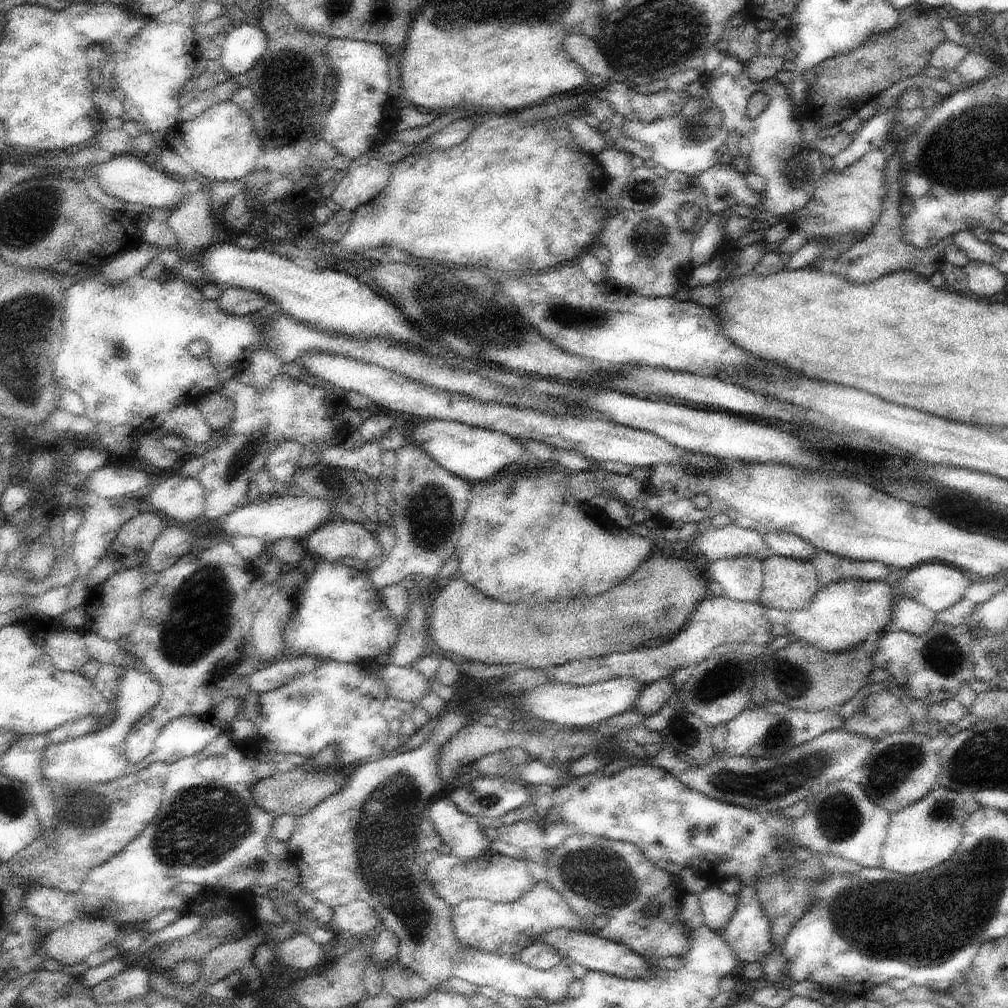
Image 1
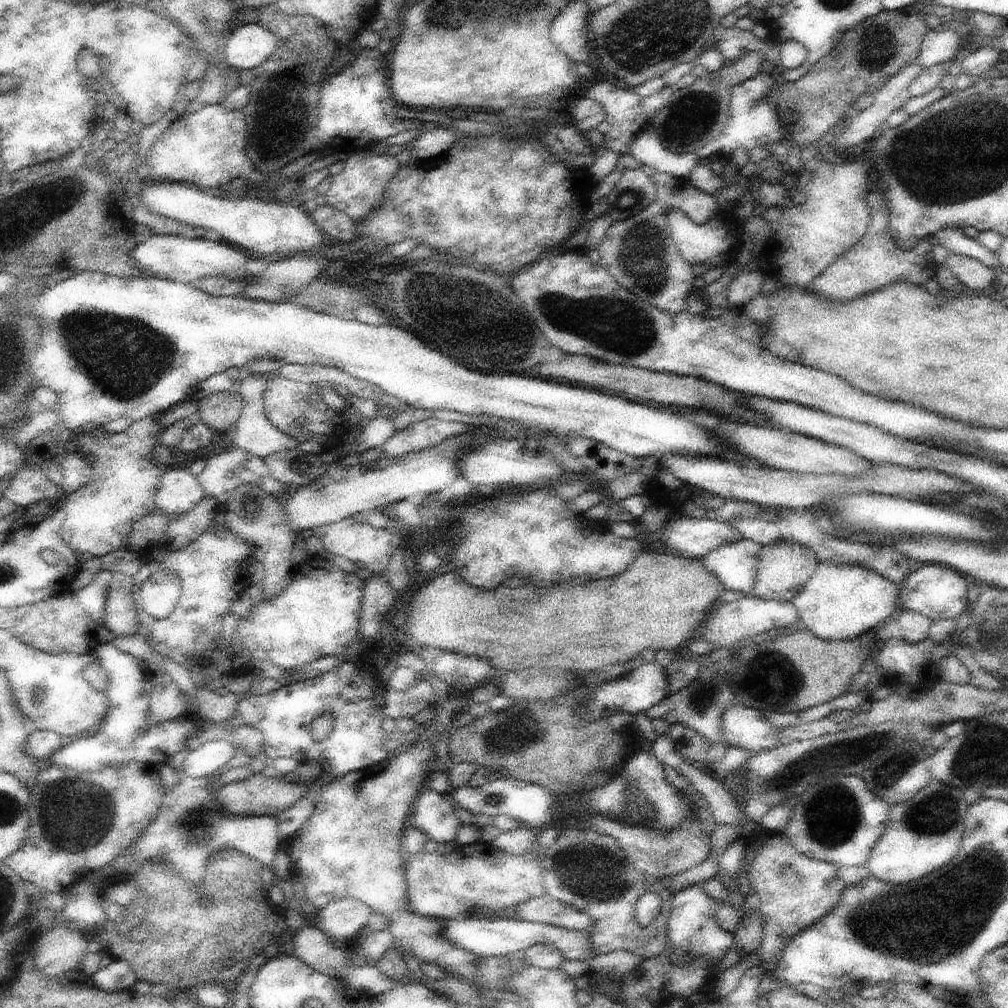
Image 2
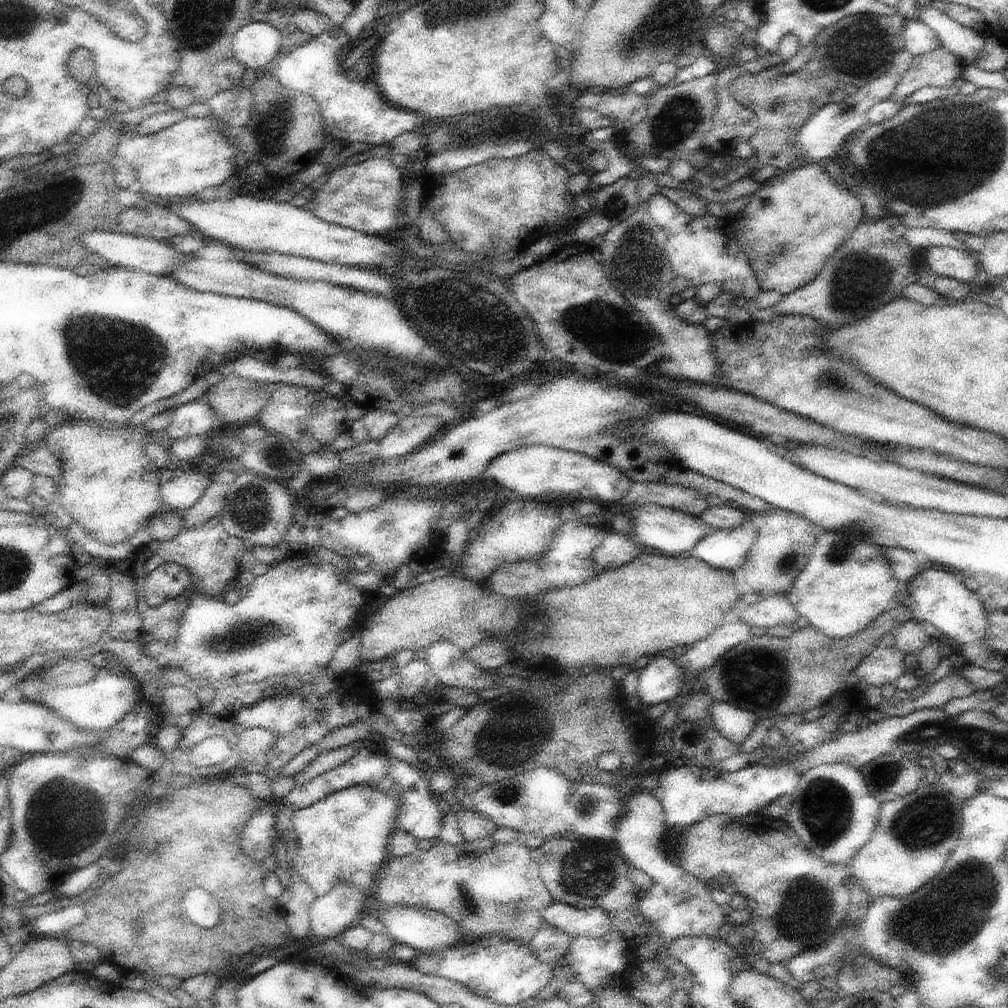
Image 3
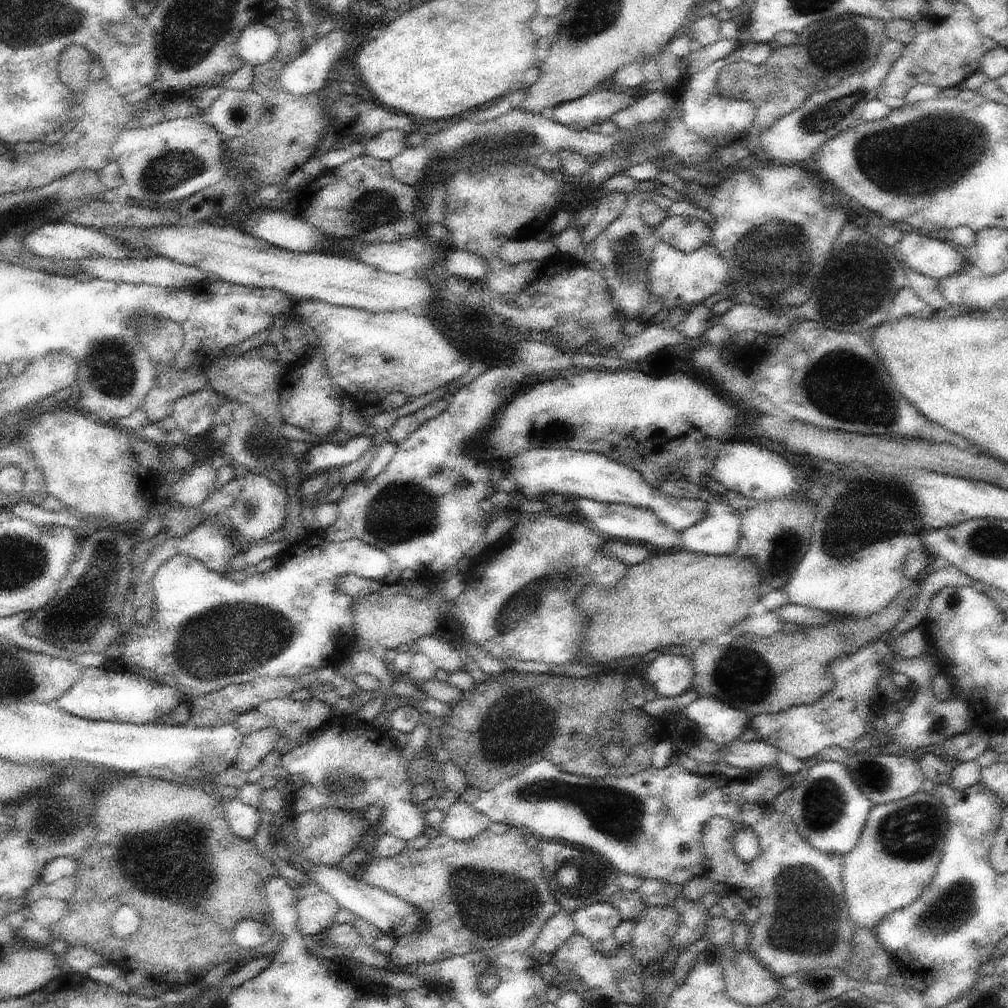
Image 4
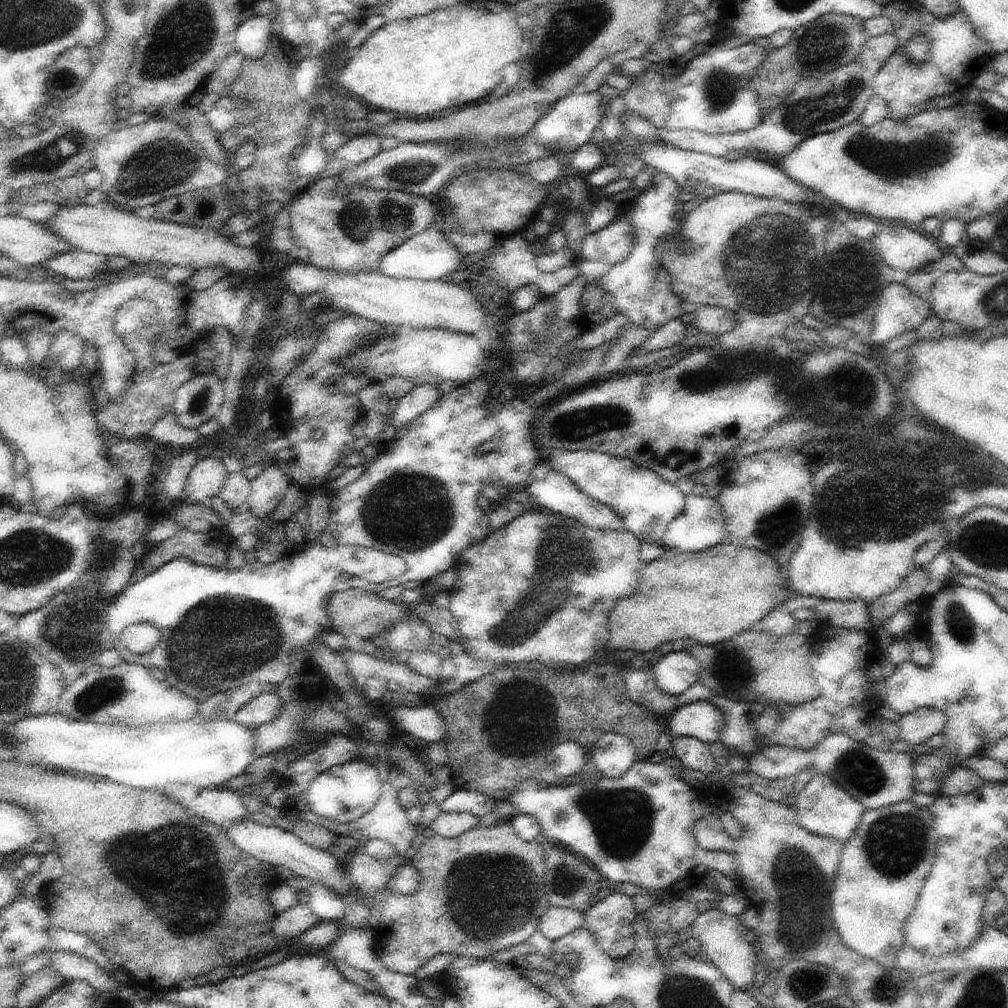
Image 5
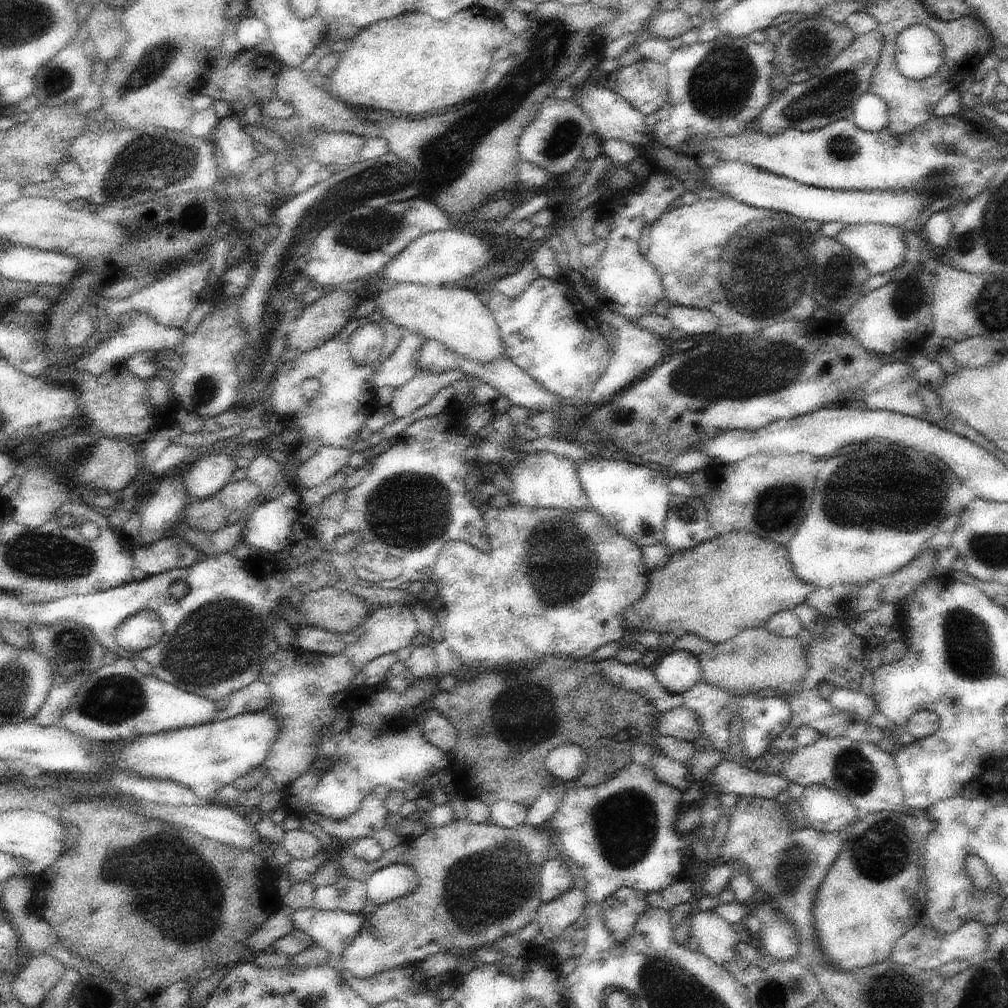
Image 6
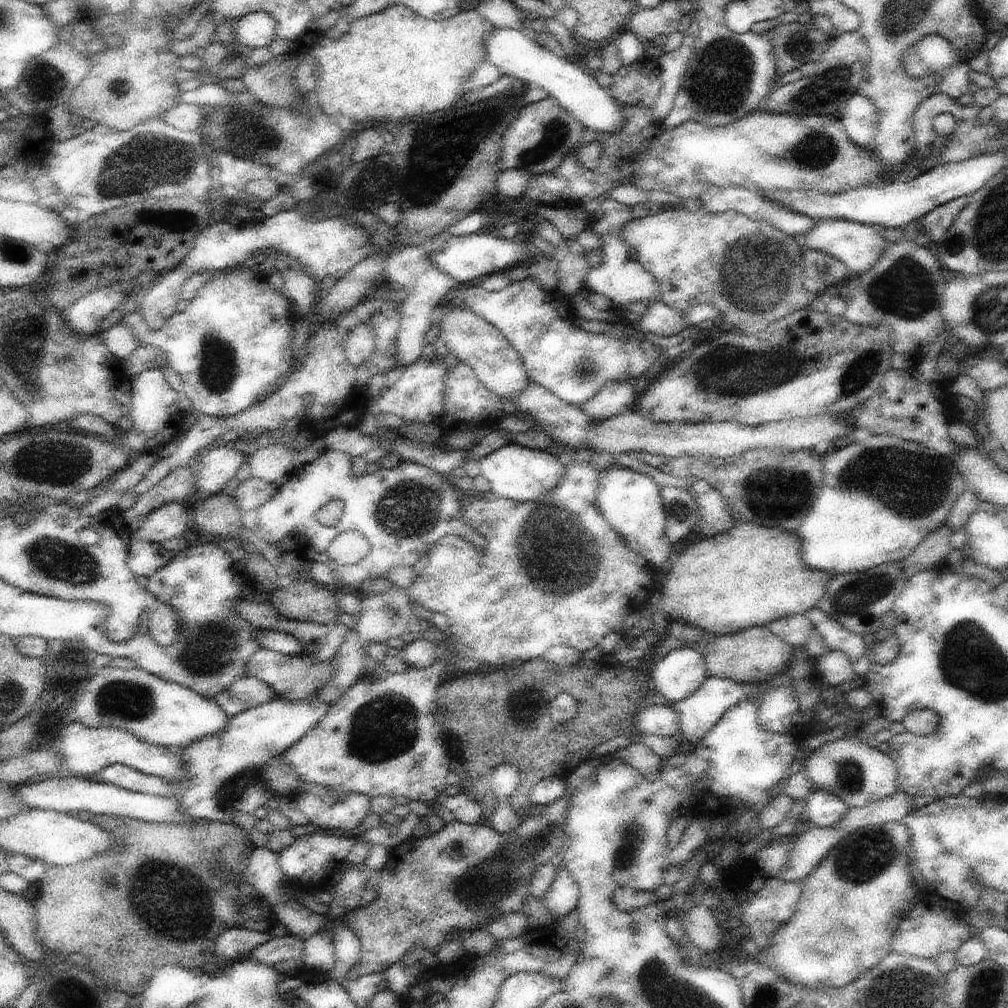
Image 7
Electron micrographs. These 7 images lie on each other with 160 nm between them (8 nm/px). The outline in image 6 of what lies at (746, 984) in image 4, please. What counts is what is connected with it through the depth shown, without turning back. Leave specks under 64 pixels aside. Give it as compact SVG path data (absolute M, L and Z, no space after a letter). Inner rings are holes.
M714 909L700 912L692 920L694 936L702 948L702 952L719 965L734 961L740 956L736 946L743 940L743 934L734 931L734 928Z

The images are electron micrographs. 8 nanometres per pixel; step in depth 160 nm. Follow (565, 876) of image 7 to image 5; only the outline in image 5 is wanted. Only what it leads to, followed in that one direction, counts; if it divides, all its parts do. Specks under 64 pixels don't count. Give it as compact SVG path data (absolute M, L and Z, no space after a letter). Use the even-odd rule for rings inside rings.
M551 906L540 919L539 931L550 940L573 935L585 924L585 916L579 910Z

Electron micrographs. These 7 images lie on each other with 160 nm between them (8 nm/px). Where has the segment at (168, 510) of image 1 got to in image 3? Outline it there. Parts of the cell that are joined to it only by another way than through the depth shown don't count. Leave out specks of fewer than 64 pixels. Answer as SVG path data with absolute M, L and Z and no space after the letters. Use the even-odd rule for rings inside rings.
M164 470L160 478L164 502L178 512L193 508L210 487L211 476L193 470Z

